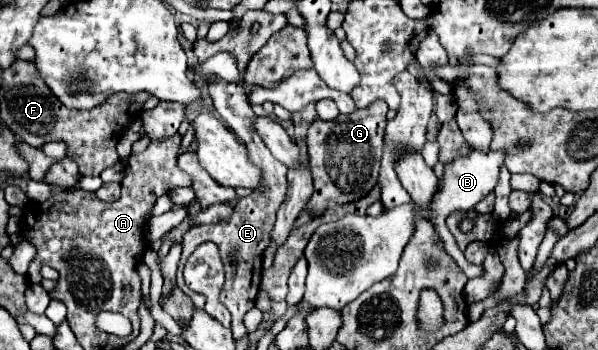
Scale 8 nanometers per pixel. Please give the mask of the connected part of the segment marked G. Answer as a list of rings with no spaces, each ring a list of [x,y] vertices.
[[[374,101],[366,109],[356,109],[348,115],[340,113],[332,121],[318,119],[310,125],[306,145],[314,177],[314,193],[308,201],[306,211],[320,215],[320,211],[326,211],[334,205],[358,201],[360,197],[364,197],[364,193],[370,193],[370,189],[378,183],[380,159],[384,151],[386,111],[388,105],[384,101]]]

